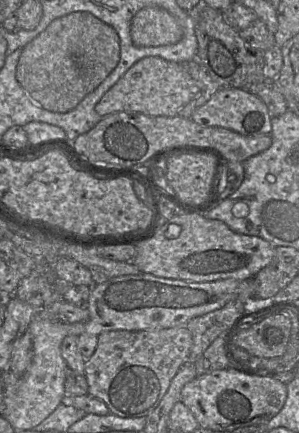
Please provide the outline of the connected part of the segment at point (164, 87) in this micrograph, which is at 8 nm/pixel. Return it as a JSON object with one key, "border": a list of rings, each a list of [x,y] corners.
{"border":[[[144,57],[134,63],[125,74],[102,96],[95,111],[104,117],[122,111],[139,112],[151,116],[176,116],[200,93],[200,87],[182,63],[161,57]]]}

